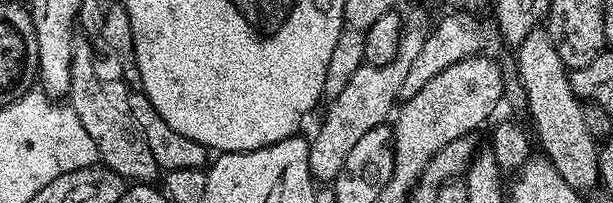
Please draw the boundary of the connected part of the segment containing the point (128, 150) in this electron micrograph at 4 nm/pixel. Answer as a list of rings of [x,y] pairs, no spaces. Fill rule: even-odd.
[[[82,37],[75,38],[72,43],[72,61],[71,61],[71,81],[70,89],[67,93],[68,105],[79,117],[82,127],[86,129],[90,137],[94,139],[98,153],[100,154],[99,162],[108,167],[114,173],[118,173],[125,181],[131,181],[136,185],[148,185],[153,182],[155,175],[161,174],[158,161],[154,161],[154,153],[150,153],[150,145],[146,143],[146,137],[142,134],[135,124],[134,119],[130,117],[129,106],[126,102],[125,85],[119,79],[112,83],[102,83],[99,75],[94,69],[92,61],[91,44]]]

